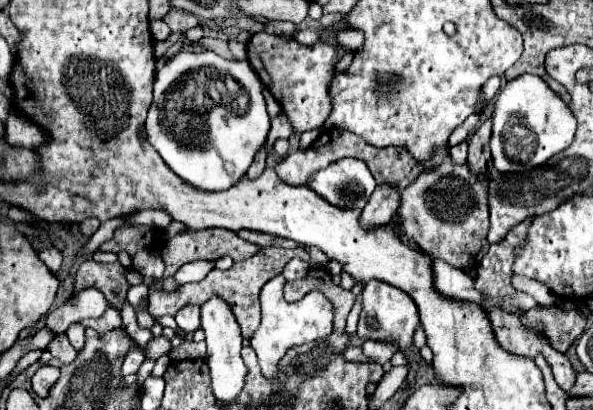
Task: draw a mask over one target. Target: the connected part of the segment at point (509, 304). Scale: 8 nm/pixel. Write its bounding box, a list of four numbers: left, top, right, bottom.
[475,220,537,312]

